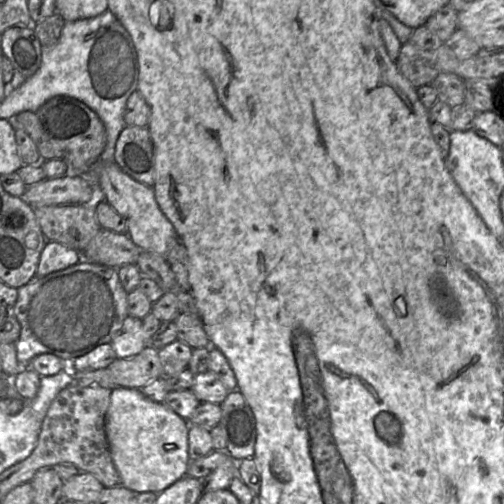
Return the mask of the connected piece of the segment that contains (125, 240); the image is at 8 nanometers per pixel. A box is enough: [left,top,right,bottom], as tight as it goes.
[80,228,140,268]

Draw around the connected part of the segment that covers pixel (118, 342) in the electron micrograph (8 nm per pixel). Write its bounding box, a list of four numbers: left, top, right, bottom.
[110,316,147,359]

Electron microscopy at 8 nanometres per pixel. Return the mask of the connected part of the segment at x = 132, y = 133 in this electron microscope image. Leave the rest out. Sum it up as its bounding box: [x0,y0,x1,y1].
[113,126,153,187]

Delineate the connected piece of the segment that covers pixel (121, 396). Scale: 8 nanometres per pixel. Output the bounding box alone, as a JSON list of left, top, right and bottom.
[105,387,190,494]

